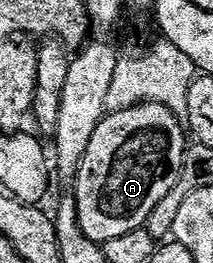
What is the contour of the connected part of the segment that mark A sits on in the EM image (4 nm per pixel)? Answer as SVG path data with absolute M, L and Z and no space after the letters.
M152 101L113 109L93 127L85 155L81 155L73 184L77 223L97 242L144 228L147 216L173 190L182 173L189 137L182 120L169 107Z

